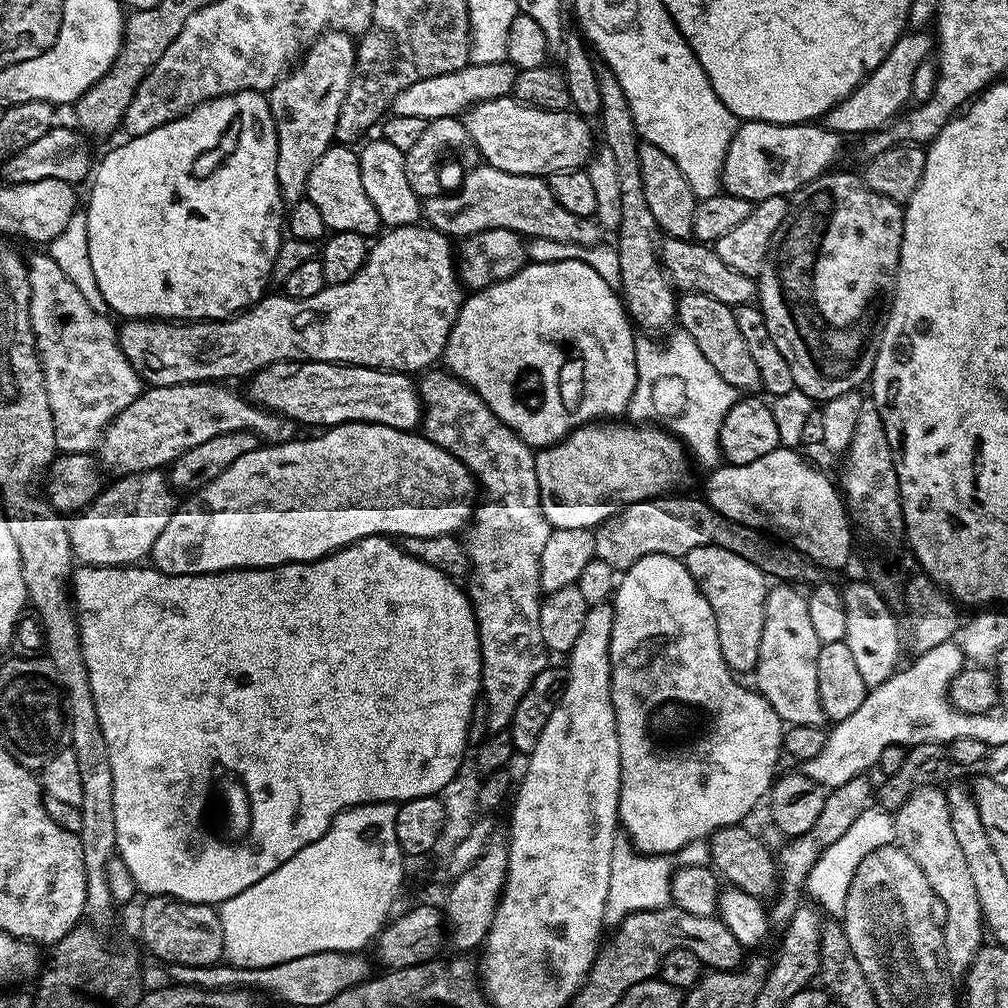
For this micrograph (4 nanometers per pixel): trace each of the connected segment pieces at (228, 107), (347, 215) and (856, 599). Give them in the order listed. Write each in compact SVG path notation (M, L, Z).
M246 91L231 92L225 96L216 96L212 100L202 102L197 108L191 108L185 116L180 116L176 120L171 120L162 126L158 126L154 130L150 130L150 134L133 136L125 139L125 141L125 144L118 145L113 152L106 153L101 160L99 157L98 163L95 165L94 171L90 176L92 193L88 196L88 208L86 207L86 215L88 217L88 241L90 242L90 266L94 266L94 279L98 282L98 290L102 290L102 298L104 299L105 305L107 305L109 309L113 308L113 310L120 315L120 318L130 320L199 322L201 320L227 320L229 316L235 316L237 312L243 312L245 308L251 308L252 305L257 304L269 291L268 284L270 285L270 277L272 275L272 263L276 260L282 239L282 201L280 199L278 178L276 177L276 155L278 154L278 146L276 145L276 127L272 121L272 111L268 105L267 95L262 92Z
M336 142L326 150L326 154L322 154L322 158L318 158L318 166L310 170L306 199L318 206L322 222L326 222L332 232L349 232L372 238L381 231L378 210L374 210L374 202L370 202L362 187L360 157L355 147Z
M867 579L856 580L853 584L843 585L844 609L846 610L846 634L844 641L850 646L850 655L862 673L862 682L868 689L876 688L889 680L898 670L900 658L900 628L889 603Z

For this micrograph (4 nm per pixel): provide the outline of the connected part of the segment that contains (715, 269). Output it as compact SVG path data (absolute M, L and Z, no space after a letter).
M664 236L659 241L658 251L664 271L668 273L673 285L676 285L681 293L710 294L710 298L718 298L718 302L733 306L751 304L757 299L757 281L746 274L738 274L738 270L732 269L731 266L726 266L726 262L718 258L715 247L701 244L695 238L683 240L673 236Z

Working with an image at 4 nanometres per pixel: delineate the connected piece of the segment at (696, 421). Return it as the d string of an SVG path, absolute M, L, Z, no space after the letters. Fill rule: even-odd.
M676 330L676 333L669 338L665 344L659 344L659 339L643 338L636 341L636 385L632 401L628 403L627 415L633 416L636 422L651 422L656 426L663 426L673 436L679 438L686 445L687 451L700 464L716 466L721 463L720 455L720 431L722 422L738 399L736 389L706 362L706 357L702 355L702 350L698 350L698 342L690 338L690 334L683 330Z

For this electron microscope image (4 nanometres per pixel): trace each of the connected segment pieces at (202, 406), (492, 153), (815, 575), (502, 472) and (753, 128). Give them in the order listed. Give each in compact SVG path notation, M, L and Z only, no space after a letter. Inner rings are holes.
M224 382L179 384L178 386L151 386L141 391L139 398L122 414L108 423L98 441L98 463L113 477L127 476L130 472L145 472L150 468L163 469L171 465L186 450L194 450L201 442L218 434L253 432L268 444L285 444L297 435L298 428L276 412L269 412L235 392Z
M507 95L473 104L462 119L473 149L480 151L479 159L510 174L547 178L558 170L584 168L594 153L593 125L591 128L585 117L572 110L547 112L545 108L532 108Z
M665 494L650 500L639 500L621 508L609 520L603 520L595 529L595 559L610 562L617 570L626 570L647 556L674 556L683 558L698 546L722 546L746 562L754 562L765 577L776 582L791 582L797 586L821 583L822 569L809 556L804 556L790 542L773 538L767 531L734 522L708 505L707 500L692 496Z
M447 370L436 371L425 371L418 380L420 402L422 405L422 434L430 442L434 442L438 446L446 446L447 452L454 454L454 458L462 461L472 472L473 480L482 489L482 500L484 496L484 504L477 503L475 505L470 527L467 529L467 532L469 532L468 540L466 539L466 551L468 558L474 558L473 564L478 564L478 574L480 574L480 577L478 578L478 586L474 586L474 594L466 595L472 602L472 613L476 616L476 629L480 631L480 687L482 689L482 699L488 703L488 730L489 733L503 732L512 723L514 710L518 706L518 702L522 702L522 694L526 694L526 690L530 690L530 682L534 682L537 674L544 668L549 667L550 664L550 660L548 660L550 656L542 642L542 630L540 629L540 601L542 599L542 591L540 587L538 556L542 556L542 550L545 549L546 540L550 537L553 527L545 518L544 511L540 505L540 487L538 486L538 474L536 473L536 452L528 447L527 442L517 432L510 430L510 426L503 424L493 414L490 406L486 406L484 399L471 386L464 384L457 376L453 376Z
M750 120L741 123L736 129L724 159L723 191L753 202L774 198L775 196L791 197L792 193L798 191L803 184L824 175L835 165L832 163L840 156L840 143L842 143L840 133L832 132L829 128L816 122L787 126L767 124L761 120Z

